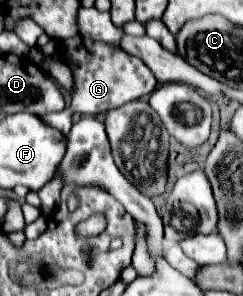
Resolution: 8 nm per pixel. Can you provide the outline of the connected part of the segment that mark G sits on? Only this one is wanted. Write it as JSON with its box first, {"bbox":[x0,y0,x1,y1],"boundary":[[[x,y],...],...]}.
{"bbox":[60,36,158,114],"boundary":[[[72,36],[60,42],[60,48],[66,54],[65,60],[70,64],[74,76],[74,86],[70,90],[72,96],[72,110],[80,114],[100,114],[112,108],[118,108],[130,100],[148,96],[156,86],[158,80],[152,76],[150,68],[136,56],[128,56],[120,48],[108,48],[108,44],[98,44],[98,40]]]}

